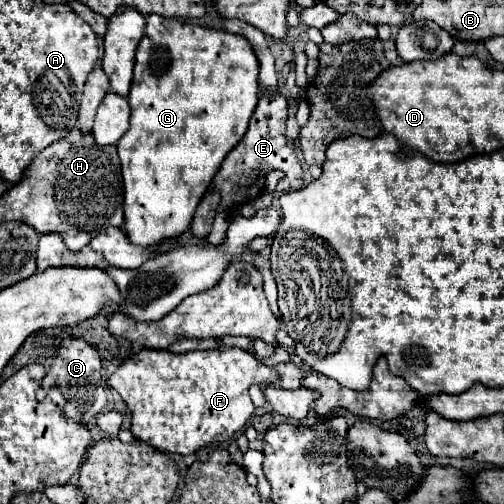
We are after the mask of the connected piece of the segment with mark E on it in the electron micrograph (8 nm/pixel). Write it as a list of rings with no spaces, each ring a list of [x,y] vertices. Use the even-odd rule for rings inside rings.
[[[262,89],[260,101],[258,101],[256,111],[250,119],[246,135],[228,153],[228,157],[224,159],[220,171],[216,173],[216,177],[212,181],[212,189],[220,191],[220,195],[222,195],[222,201],[220,201],[218,209],[222,209],[226,213],[234,213],[238,207],[242,207],[246,203],[252,203],[264,191],[266,175],[270,171],[276,171],[276,169],[286,173],[286,177],[282,177],[278,181],[278,193],[302,187],[304,171],[302,171],[300,159],[296,157],[294,141],[286,139],[286,119],[288,119],[288,101],[286,101],[286,97],[280,91],[270,93],[270,91]]]

